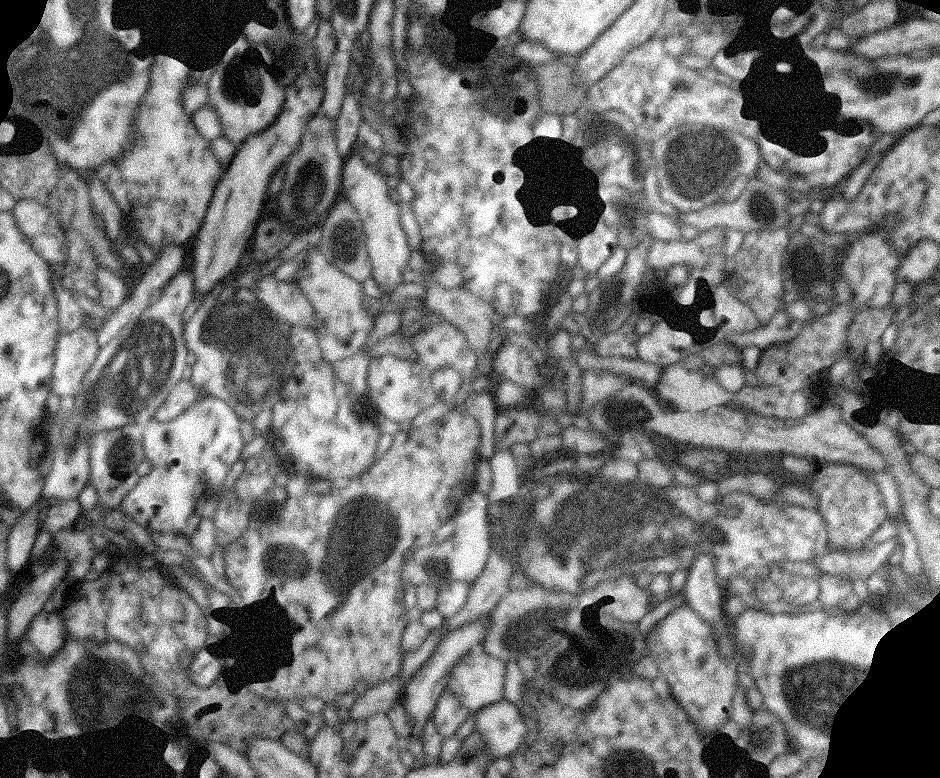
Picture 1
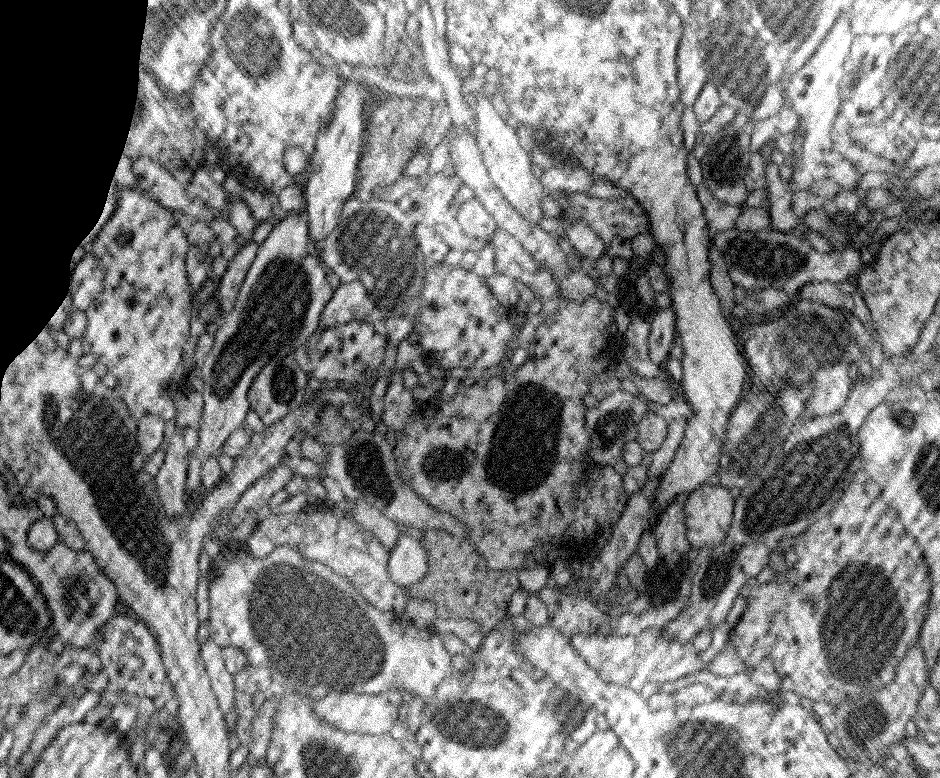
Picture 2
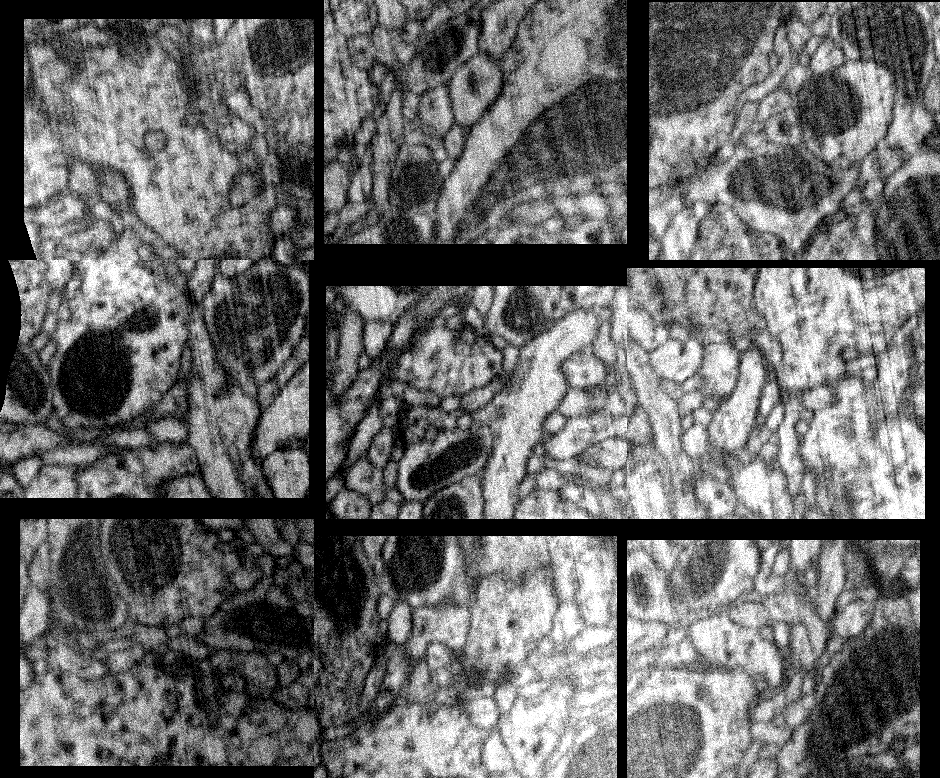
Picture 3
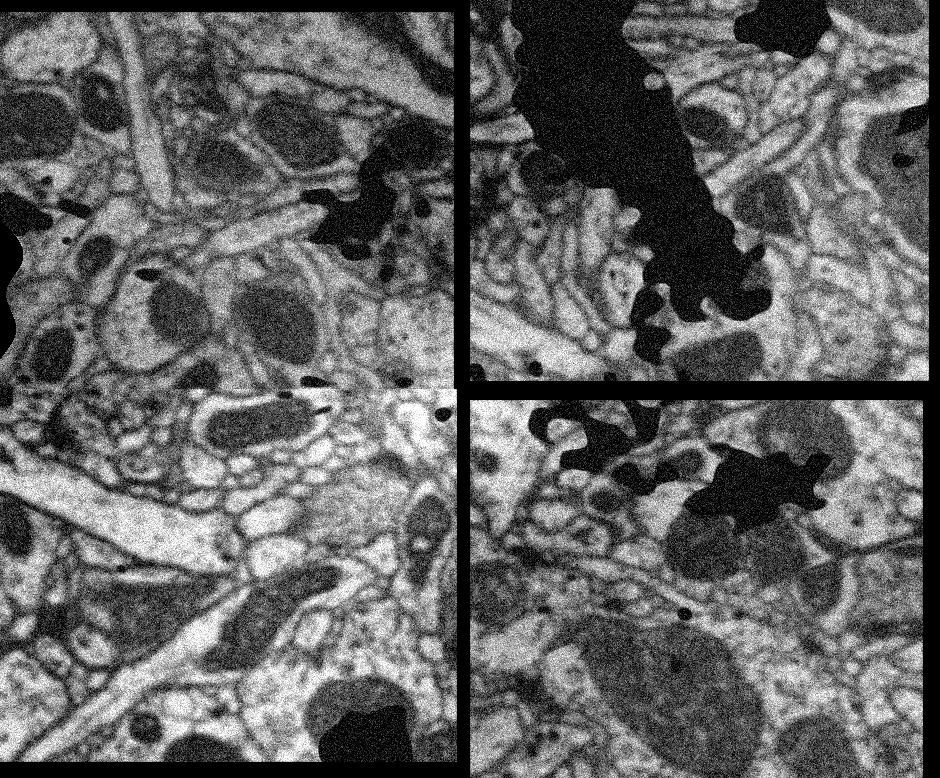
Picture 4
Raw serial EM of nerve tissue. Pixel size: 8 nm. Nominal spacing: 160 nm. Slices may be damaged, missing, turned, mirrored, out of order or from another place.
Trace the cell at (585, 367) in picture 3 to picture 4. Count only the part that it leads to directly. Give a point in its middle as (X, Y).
(537, 294)

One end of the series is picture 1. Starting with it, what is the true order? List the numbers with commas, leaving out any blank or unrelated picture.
1, 2, 4, 3

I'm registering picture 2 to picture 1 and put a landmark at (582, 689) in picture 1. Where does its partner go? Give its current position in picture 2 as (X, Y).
(796, 506)

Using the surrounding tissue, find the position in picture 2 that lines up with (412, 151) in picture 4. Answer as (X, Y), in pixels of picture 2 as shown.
(737, 181)

